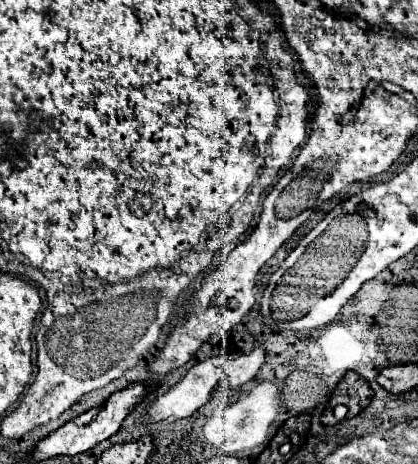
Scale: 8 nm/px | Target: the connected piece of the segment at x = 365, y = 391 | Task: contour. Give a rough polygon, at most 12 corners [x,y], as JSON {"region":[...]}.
{"region":[[348,371],[336,385],[322,423],[338,423],[332,409],[348,405],[346,417],[356,417],[374,397],[370,383]]}

